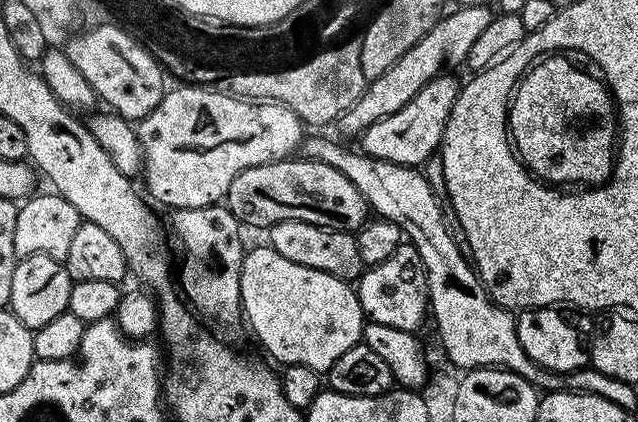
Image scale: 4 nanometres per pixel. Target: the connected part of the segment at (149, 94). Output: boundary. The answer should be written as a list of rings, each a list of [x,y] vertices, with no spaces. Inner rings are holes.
[[[114,22],[103,23],[100,27],[91,27],[80,35],[72,34],[65,44],[69,61],[77,65],[77,73],[89,81],[100,100],[116,115],[128,121],[144,119],[150,111],[157,109],[163,100],[165,72],[151,52],[123,27]]]

